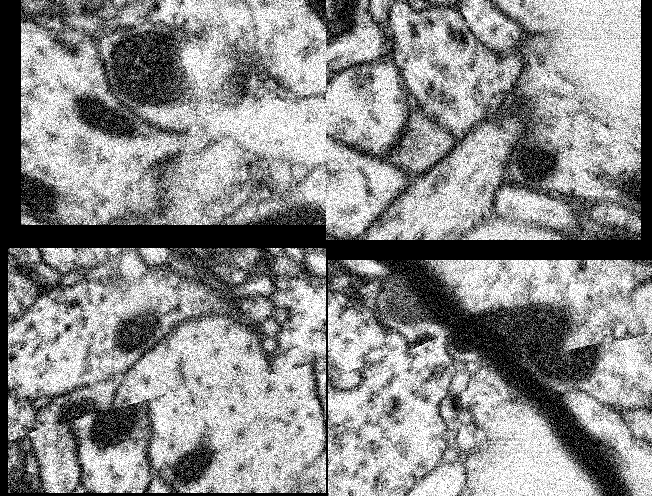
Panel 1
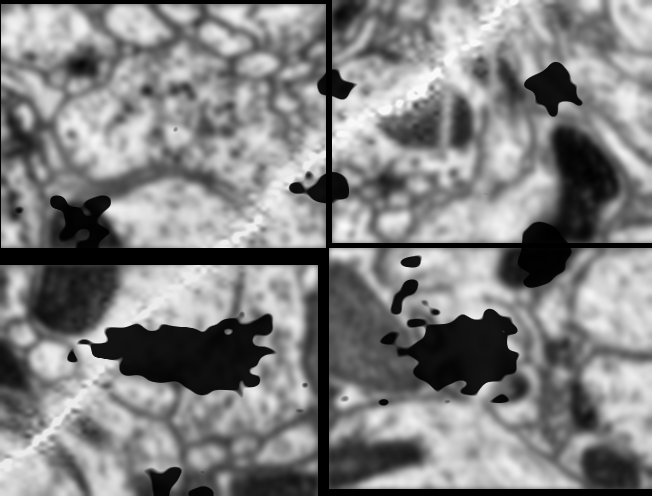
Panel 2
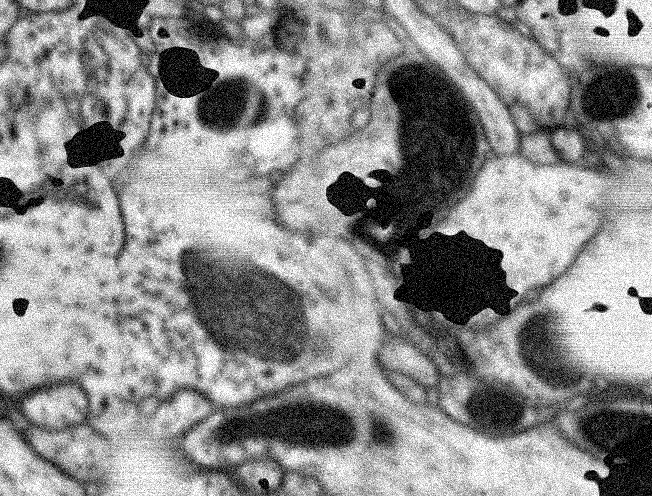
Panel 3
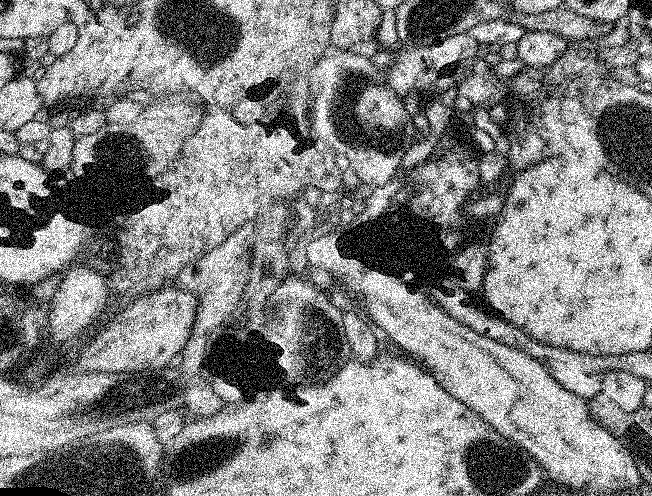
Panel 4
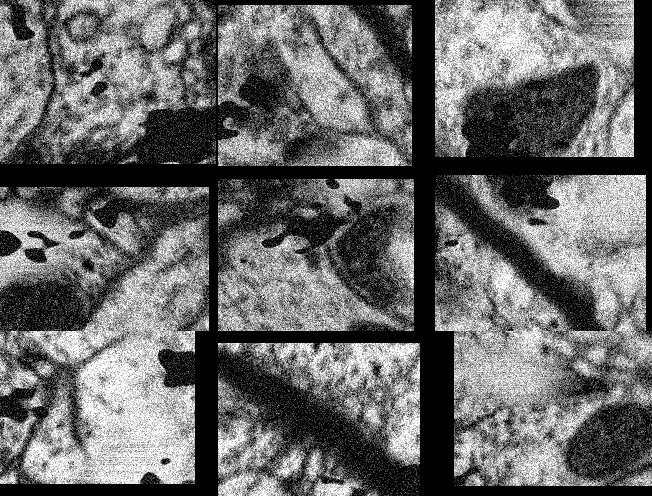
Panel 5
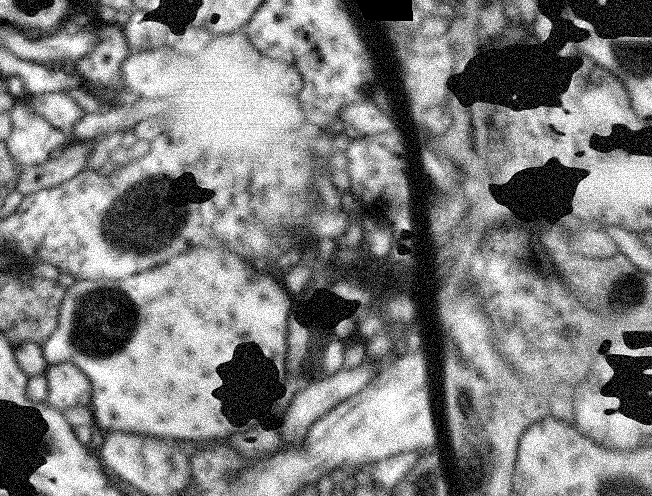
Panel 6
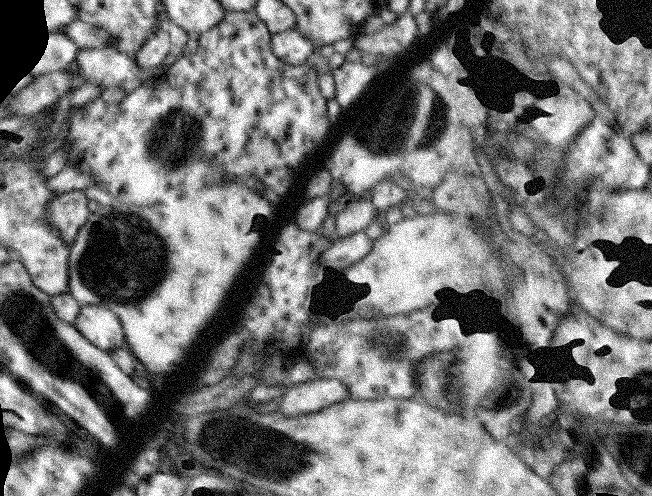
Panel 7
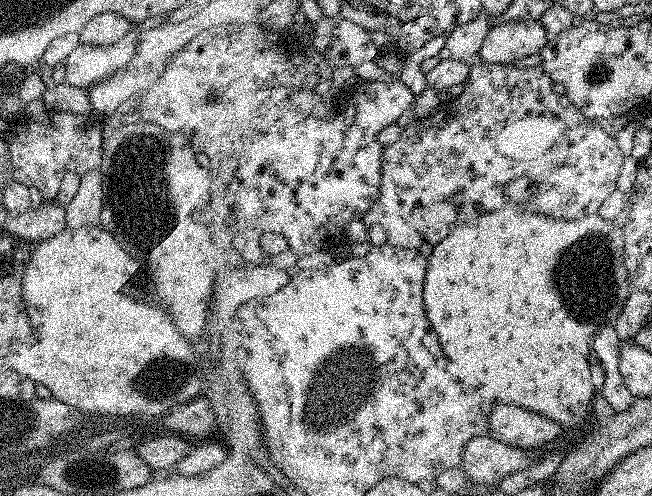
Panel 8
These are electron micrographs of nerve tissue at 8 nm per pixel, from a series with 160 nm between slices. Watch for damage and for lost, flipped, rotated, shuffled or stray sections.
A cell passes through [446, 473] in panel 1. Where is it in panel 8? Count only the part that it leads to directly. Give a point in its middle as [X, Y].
[391, 495]

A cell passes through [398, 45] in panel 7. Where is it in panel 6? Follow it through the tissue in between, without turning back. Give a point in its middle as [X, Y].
[364, 118]

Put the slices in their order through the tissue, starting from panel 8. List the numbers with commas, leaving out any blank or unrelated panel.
8, 3, 2, 7, 6, 4, 5, 1

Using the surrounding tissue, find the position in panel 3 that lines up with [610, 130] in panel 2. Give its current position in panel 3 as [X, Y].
[453, 63]

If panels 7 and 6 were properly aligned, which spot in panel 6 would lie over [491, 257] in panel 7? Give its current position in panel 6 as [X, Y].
[473, 330]

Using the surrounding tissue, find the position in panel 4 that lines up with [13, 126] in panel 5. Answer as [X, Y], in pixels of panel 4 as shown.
[501, 292]

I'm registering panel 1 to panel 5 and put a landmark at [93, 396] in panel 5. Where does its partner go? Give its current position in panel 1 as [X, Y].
[139, 415]

